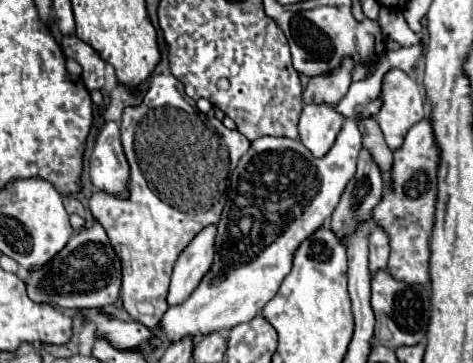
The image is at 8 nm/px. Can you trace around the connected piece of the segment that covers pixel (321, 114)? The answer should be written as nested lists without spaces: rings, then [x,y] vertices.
[[[304,105],[298,123],[298,139],[314,157],[324,157],[334,145],[342,123],[344,119],[332,105]]]

